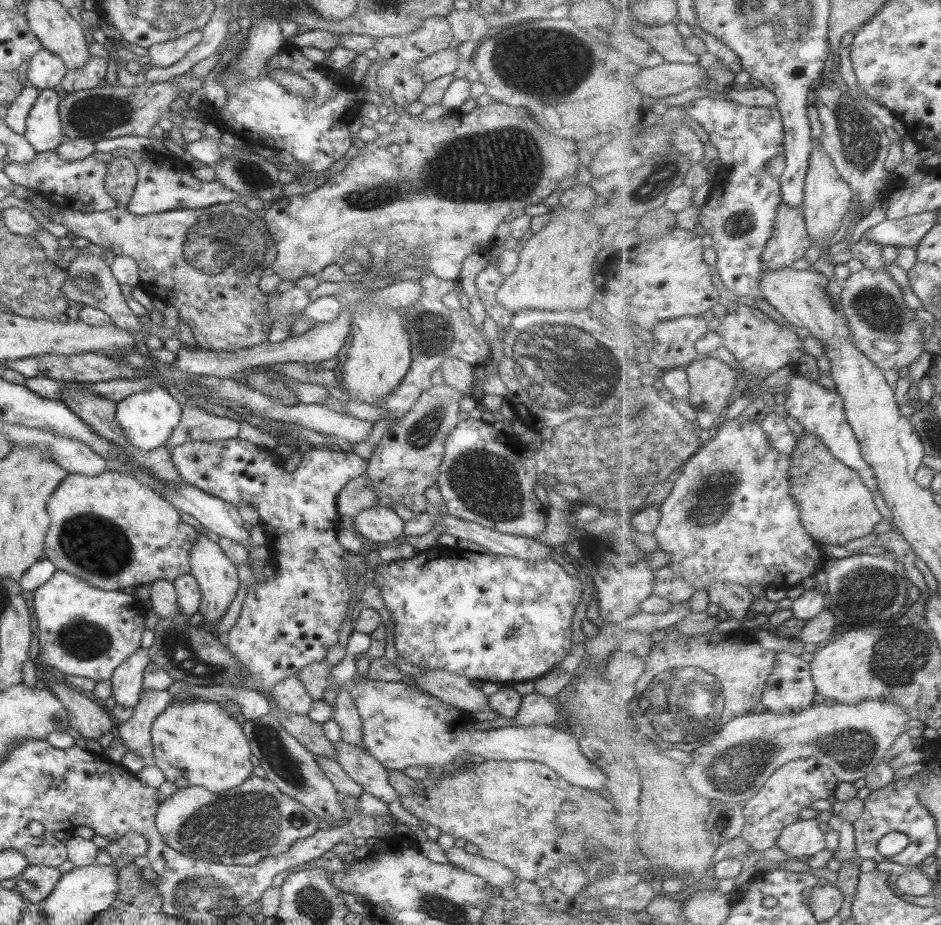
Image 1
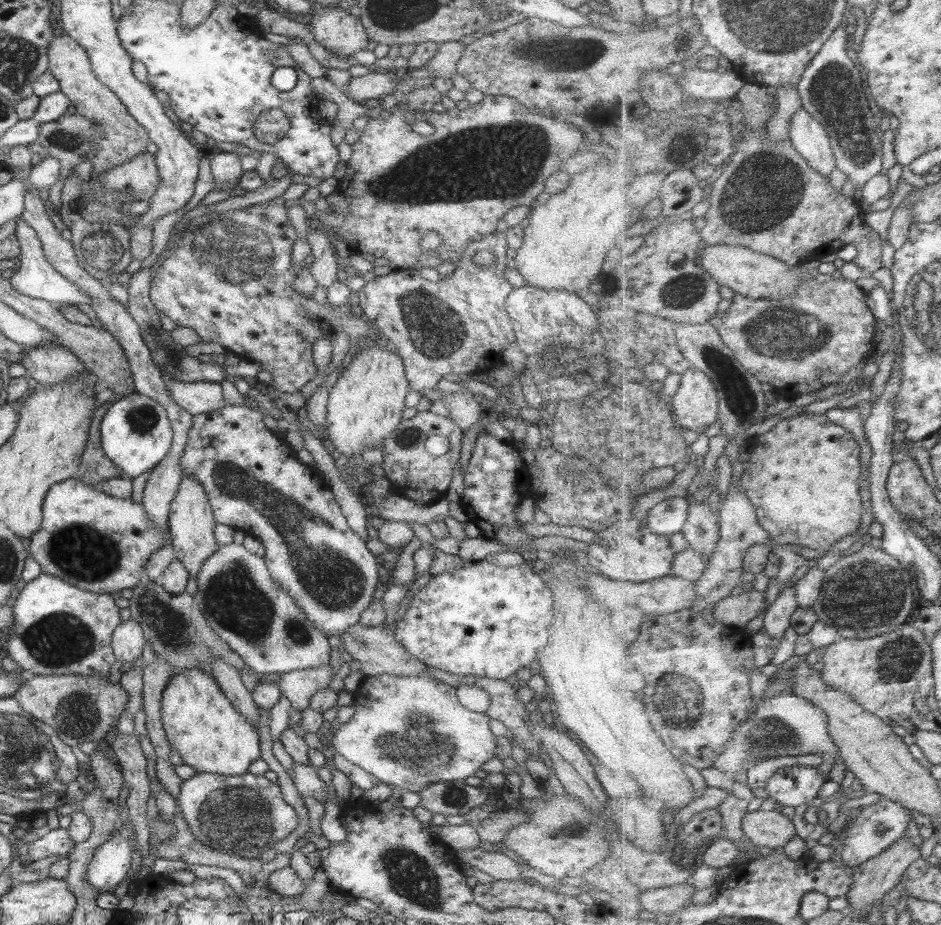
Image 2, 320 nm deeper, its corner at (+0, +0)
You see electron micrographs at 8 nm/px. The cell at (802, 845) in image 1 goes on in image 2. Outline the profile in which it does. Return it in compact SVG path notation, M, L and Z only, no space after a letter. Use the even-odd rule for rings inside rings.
M776 809L747 811L742 827L747 840L758 846L771 849L783 847L791 838L797 836L795 824Z

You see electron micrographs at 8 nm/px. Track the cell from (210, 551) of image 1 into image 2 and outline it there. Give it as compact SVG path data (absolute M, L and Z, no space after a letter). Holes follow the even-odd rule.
M193 476L182 478L177 493L169 506L168 530L172 536L174 560L178 560L192 578L197 578L197 571L205 557L208 557L218 547L213 538L215 524L209 501L207 501L205 490L201 488L201 484L197 484L197 480Z

